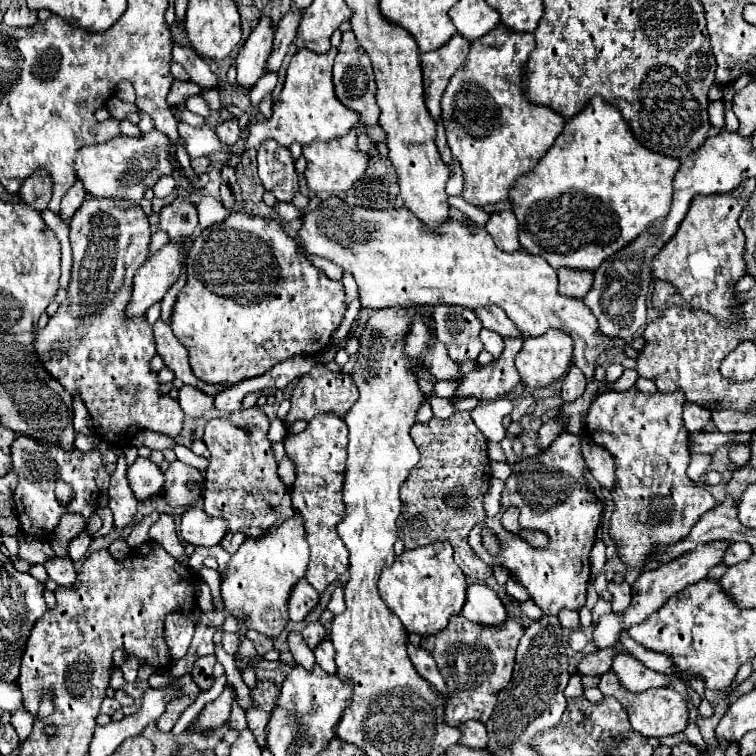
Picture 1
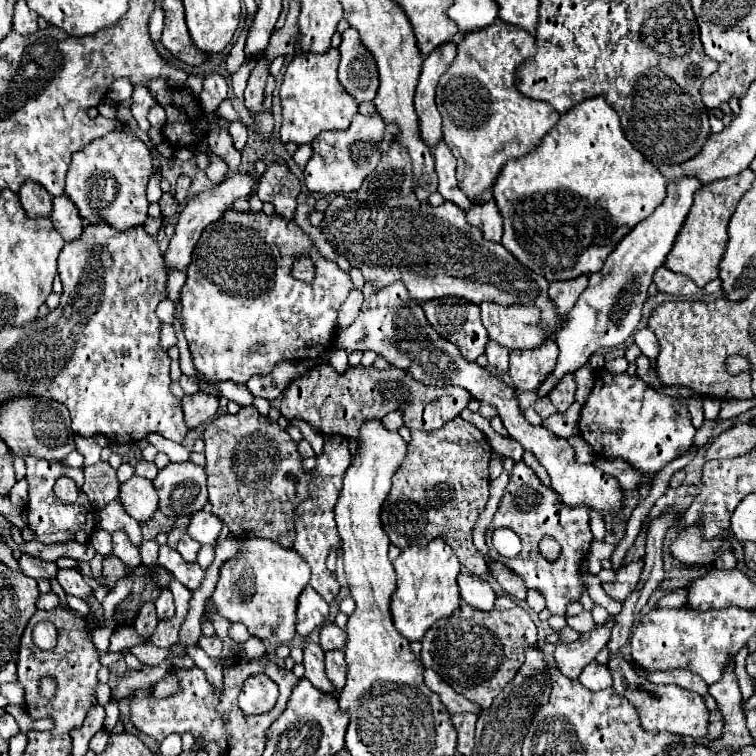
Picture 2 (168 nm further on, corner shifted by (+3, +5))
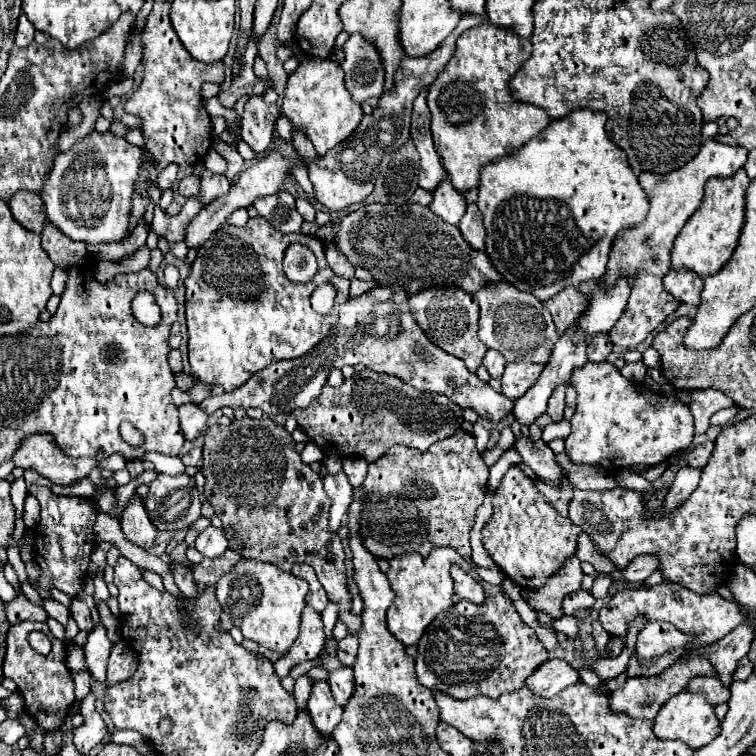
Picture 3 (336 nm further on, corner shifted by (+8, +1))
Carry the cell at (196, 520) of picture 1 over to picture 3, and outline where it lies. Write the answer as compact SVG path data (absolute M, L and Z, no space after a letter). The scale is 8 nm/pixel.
M209 526L203 532L199 532L199 536L195 540L195 548L205 558L215 558L215 556L221 556L227 550L227 538L221 530Z

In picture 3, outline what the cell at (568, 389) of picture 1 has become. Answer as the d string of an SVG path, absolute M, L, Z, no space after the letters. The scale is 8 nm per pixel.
M559 386L555 388L553 396L549 398L549 406L547 406L547 414L559 422L563 420L563 408L565 408L565 386Z

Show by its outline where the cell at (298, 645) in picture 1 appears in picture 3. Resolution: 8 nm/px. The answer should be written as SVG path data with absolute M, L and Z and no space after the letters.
M325 680L313 682L313 690L307 700L307 710L309 710L315 726L325 734L333 732L333 728L335 728L335 724L339 724L341 712L343 712L343 708L333 700L329 684Z

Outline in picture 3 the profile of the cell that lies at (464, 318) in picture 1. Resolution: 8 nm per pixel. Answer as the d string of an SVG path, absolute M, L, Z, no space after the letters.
M427 288L409 298L409 310L433 344L443 348L447 354L461 358L471 372L481 366L487 346L477 336L479 306L471 294L459 288Z

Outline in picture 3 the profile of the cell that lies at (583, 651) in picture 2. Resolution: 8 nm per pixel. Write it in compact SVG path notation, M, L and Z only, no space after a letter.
M561 658L547 660L529 676L529 680L525 680L525 684L539 696L555 696L575 682L579 682L577 670Z

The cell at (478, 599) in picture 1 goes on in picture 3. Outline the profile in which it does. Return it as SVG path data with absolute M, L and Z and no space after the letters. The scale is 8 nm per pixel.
M453 566L451 568L451 578L455 582L455 594L459 598L465 598L473 604L485 604L485 598L487 598L485 590L473 576L463 572L459 566Z

